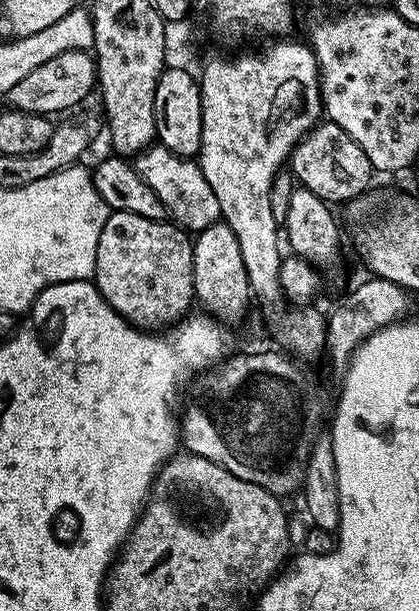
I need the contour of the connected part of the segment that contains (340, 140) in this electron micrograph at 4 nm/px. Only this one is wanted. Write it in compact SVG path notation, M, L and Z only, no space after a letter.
M326 120L305 134L305 137L291 154L291 172L296 184L307 191L315 191L319 199L330 203L342 201L348 203L362 196L369 185L369 180L375 177L374 169L368 162L362 147L333 121Z

